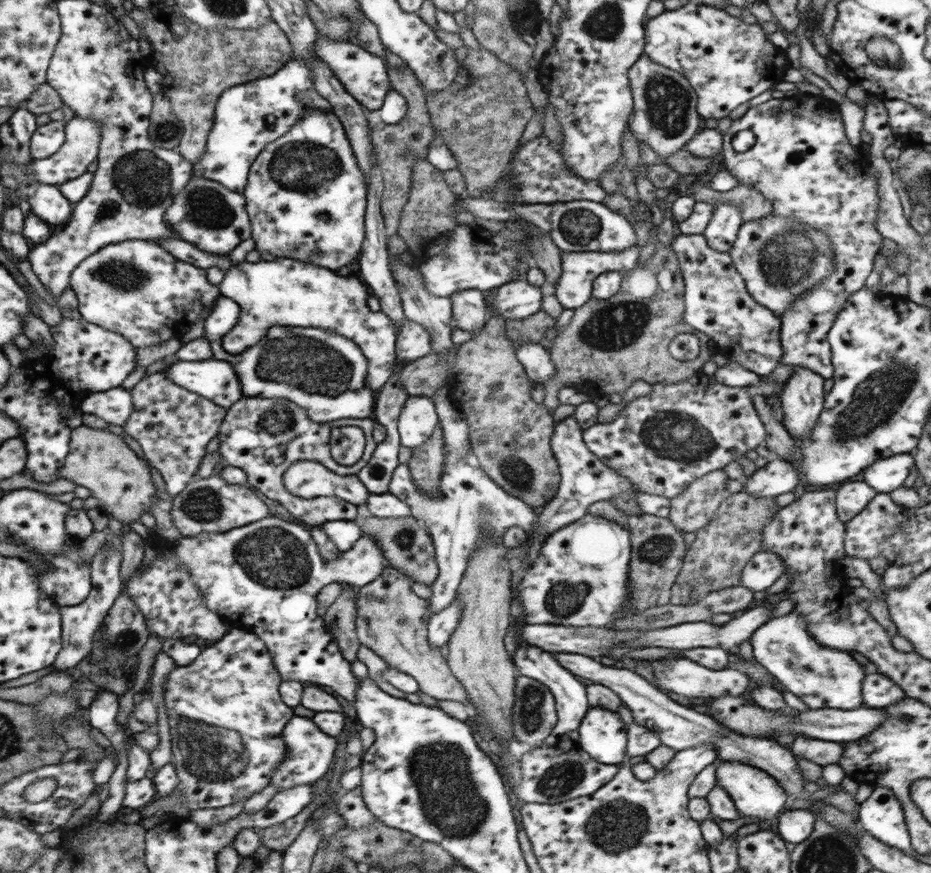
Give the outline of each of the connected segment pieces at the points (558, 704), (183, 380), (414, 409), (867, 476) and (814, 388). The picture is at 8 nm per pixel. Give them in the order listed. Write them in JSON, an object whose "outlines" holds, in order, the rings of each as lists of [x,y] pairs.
{"outlines":[[[[520,643],[513,655],[513,662],[519,675],[538,680],[538,683],[544,684],[554,695],[557,724],[545,738],[544,746],[568,749],[575,745],[579,739],[579,725],[591,708],[586,693],[588,683],[570,673],[554,659],[553,654],[538,648],[538,646]]],[[[212,358],[190,362],[177,359],[164,370],[164,374],[174,384],[196,392],[224,408],[230,408],[243,397],[234,367],[223,360]]],[[[410,395],[398,417],[401,446],[420,448],[430,440],[430,434],[440,424],[435,403],[427,396]]],[[[900,453],[878,460],[863,471],[864,482],[874,488],[876,493],[890,493],[903,486],[914,462],[913,453]]],[[[794,366],[794,368],[794,372],[785,381],[785,387],[779,396],[783,415],[781,424],[785,426],[785,429],[791,434],[794,440],[802,441],[809,438],[812,434],[814,425],[817,423],[818,417],[822,412],[825,401],[823,387],[825,378],[803,366]]]]}

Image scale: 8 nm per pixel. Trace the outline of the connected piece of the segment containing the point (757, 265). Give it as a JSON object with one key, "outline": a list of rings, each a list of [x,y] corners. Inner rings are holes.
{"outline":[[[774,214],[743,223],[734,246],[727,253],[745,280],[752,299],[780,318],[790,312],[798,296],[835,269],[828,235],[798,223],[795,218]]]}

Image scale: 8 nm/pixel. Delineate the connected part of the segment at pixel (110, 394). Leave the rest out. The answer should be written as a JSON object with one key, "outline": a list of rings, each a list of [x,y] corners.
{"outline":[[[122,386],[90,394],[81,408],[84,413],[94,414],[116,426],[123,426],[132,409],[131,391]]]}

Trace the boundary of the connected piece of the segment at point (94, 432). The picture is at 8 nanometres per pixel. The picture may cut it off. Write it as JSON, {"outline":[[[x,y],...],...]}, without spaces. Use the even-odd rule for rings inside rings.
{"outline":[[[80,425],[73,430],[73,443],[70,448],[70,454],[65,460],[65,466],[61,468],[59,478],[71,480],[77,486],[84,486],[91,492],[91,496],[97,498],[101,503],[100,508],[106,514],[112,514],[116,520],[119,520],[123,525],[128,525],[133,520],[139,522],[141,516],[146,512],[150,512],[156,501],[156,488],[154,482],[150,478],[150,467],[146,460],[138,458],[128,444],[122,440],[122,436],[111,433],[109,430],[94,429],[86,425]]]}

